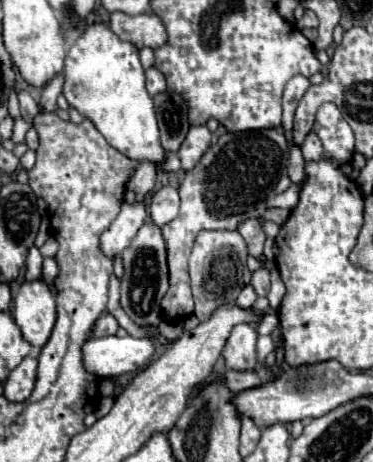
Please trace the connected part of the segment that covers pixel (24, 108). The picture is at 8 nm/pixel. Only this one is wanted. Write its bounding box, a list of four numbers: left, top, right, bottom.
[17,91,39,123]

